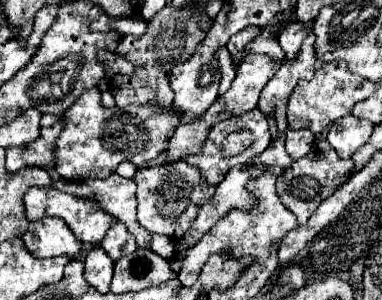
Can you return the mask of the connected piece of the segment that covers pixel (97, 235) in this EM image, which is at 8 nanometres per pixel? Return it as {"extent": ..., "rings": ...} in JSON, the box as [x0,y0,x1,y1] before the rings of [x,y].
{"extent":[24,186,112,244],"rings":[[[42,186],[42,188],[30,188],[24,196],[24,206],[26,206],[26,216],[28,220],[38,220],[42,216],[58,216],[66,222],[66,226],[72,230],[72,234],[80,240],[80,242],[94,242],[98,244],[106,230],[110,228],[112,216],[106,214],[104,210],[98,208],[96,202],[86,200],[86,198],[78,198],[78,196],[70,196],[66,192],[60,192],[52,186]]]}

